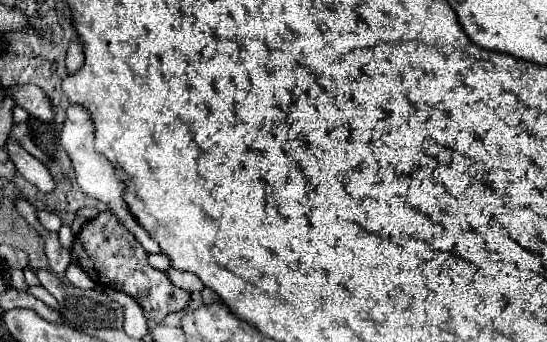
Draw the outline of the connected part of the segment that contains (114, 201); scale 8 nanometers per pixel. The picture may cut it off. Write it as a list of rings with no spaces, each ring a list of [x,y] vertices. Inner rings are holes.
[[[69,104],[69,108],[67,108],[67,118],[65,118],[65,124],[63,124],[63,130],[61,130],[61,146],[67,150],[67,154],[69,154],[71,162],[73,162],[75,176],[77,176],[77,184],[79,184],[89,196],[93,196],[93,198],[105,202],[105,204],[111,208],[111,212],[127,226],[127,230],[133,230],[135,238],[141,242],[141,246],[143,246],[147,252],[159,254],[159,252],[161,252],[159,244],[157,244],[153,238],[149,238],[149,234],[147,234],[147,232],[135,222],[135,218],[131,216],[129,206],[127,206],[125,200],[123,200],[125,184],[119,180],[119,176],[117,176],[117,172],[113,170],[111,162],[109,162],[105,156],[101,156],[99,152],[95,152],[95,148],[93,148],[93,138],[95,138],[95,130],[93,130],[93,120],[91,120],[89,110],[87,110],[85,106],[81,106],[81,104]]]

